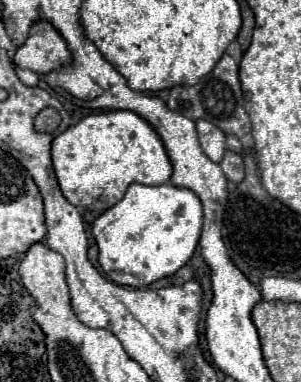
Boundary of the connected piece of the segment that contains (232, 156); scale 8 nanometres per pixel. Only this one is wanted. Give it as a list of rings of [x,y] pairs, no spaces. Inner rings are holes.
[[[226,149],[224,159],[220,163],[224,175],[232,181],[232,183],[240,183],[244,179],[244,163],[242,163],[242,155],[234,153],[230,149]]]

